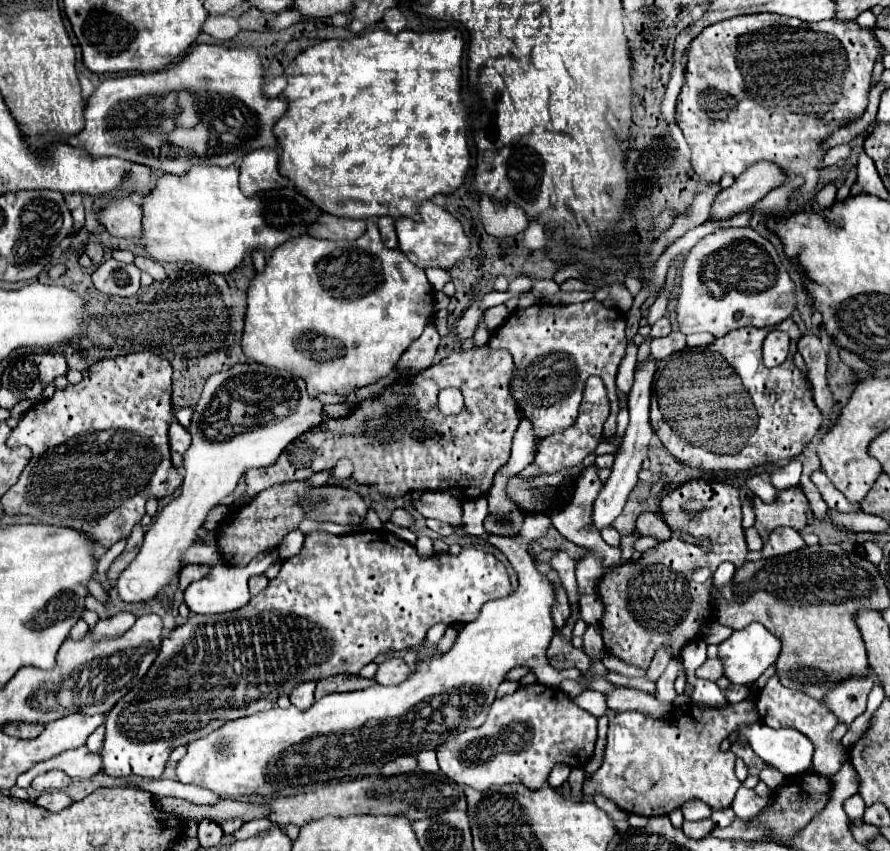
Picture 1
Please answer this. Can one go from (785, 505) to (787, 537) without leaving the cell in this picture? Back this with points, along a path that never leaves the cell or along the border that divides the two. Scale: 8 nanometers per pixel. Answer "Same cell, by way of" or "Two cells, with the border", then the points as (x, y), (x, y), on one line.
Two cells, with the border (765, 541), (768, 540), (770, 534), (772, 534), (772, 532), (779, 527), (790, 527), (794, 528), (794, 530), (801, 531)

